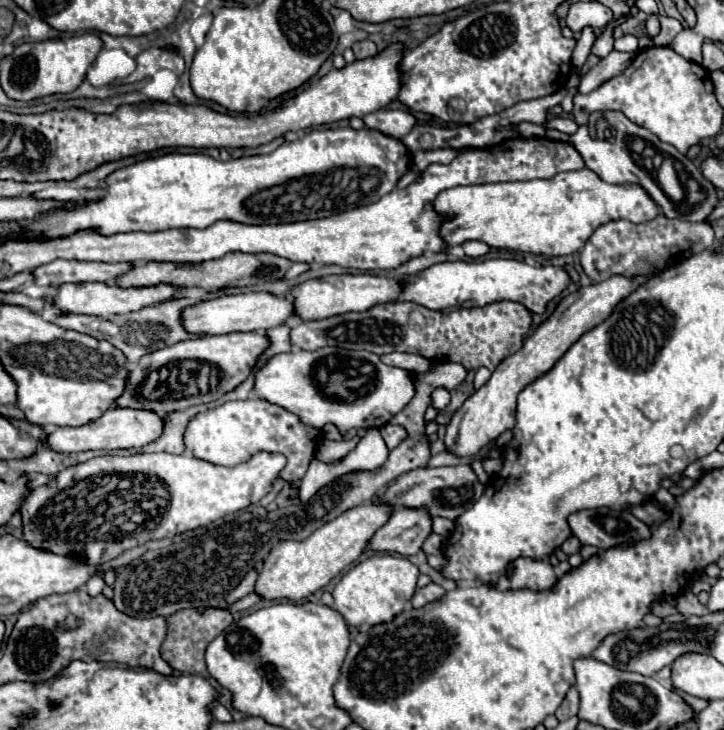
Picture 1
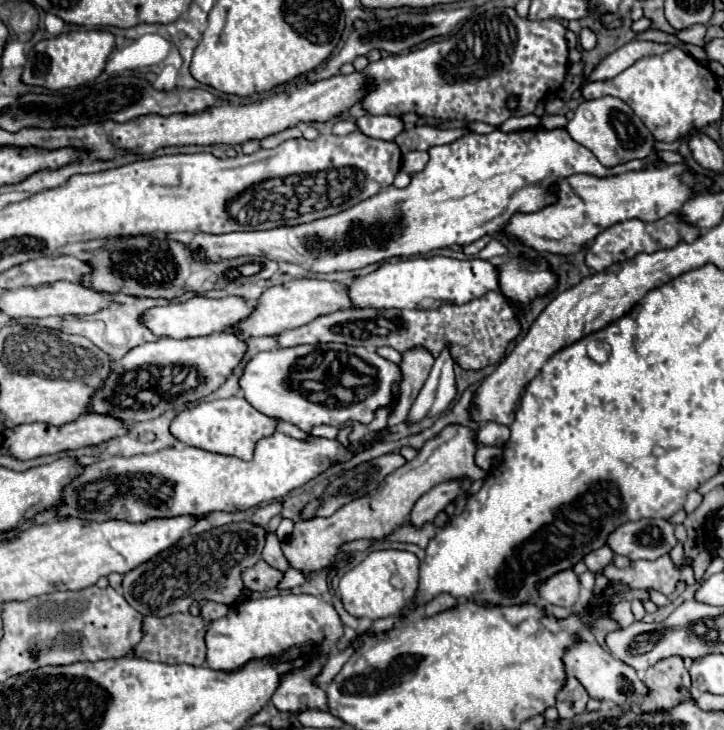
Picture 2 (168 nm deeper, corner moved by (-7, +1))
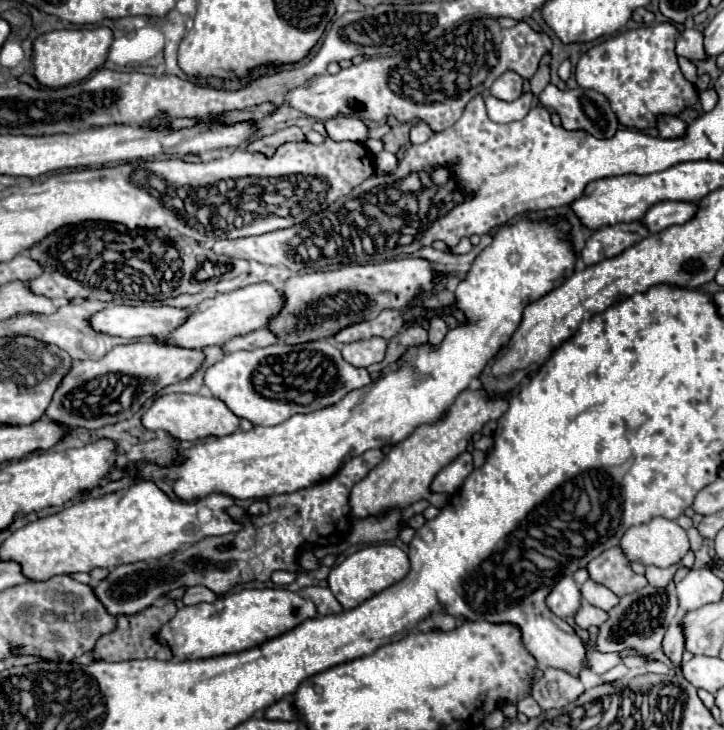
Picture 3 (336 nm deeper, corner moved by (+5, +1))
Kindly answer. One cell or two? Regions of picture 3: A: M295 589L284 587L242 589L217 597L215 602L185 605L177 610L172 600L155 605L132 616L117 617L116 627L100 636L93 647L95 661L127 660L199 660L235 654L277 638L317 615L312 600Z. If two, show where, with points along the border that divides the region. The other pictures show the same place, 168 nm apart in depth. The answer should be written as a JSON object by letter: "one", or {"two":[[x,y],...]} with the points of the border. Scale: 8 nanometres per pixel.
{"A":{"two":[[177,610],[154,634],[171,652],[173,658]]}}

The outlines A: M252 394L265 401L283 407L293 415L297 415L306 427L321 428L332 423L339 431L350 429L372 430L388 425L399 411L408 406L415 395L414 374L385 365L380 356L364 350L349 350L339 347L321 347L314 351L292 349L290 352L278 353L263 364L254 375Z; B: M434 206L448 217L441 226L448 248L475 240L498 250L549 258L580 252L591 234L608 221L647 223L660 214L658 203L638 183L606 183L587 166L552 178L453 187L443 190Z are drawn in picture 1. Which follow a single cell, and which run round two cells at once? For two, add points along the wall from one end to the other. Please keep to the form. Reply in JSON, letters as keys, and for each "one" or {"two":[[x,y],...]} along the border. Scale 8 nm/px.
{"A":"one","B":"one"}

